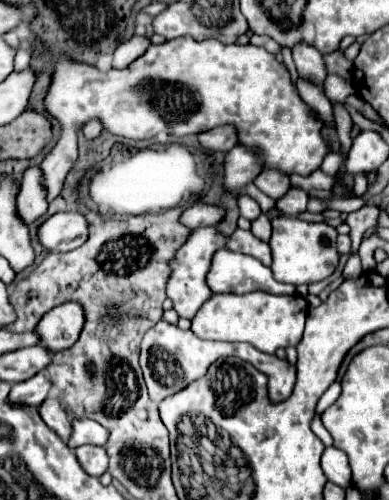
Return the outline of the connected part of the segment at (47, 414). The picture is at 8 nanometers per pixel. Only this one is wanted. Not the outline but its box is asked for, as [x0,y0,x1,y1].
[40,398,72,442]

